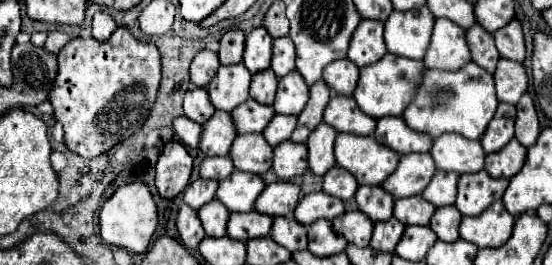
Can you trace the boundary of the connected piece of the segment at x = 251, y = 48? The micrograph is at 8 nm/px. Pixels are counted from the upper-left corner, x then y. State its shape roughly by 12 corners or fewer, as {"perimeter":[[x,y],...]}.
{"perimeter":[[264,27],[246,37],[244,65],[268,69],[272,37]]}

